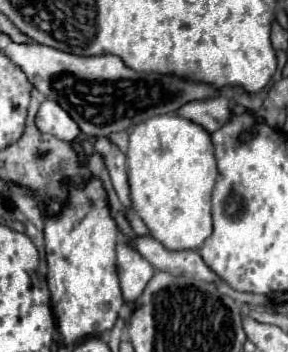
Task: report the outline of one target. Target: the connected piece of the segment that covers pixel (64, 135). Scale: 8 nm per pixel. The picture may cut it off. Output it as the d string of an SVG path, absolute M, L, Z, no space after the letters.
M44 101L40 105L36 125L40 131L50 133L62 141L74 141L80 133L76 123L72 123L70 115L56 101Z

